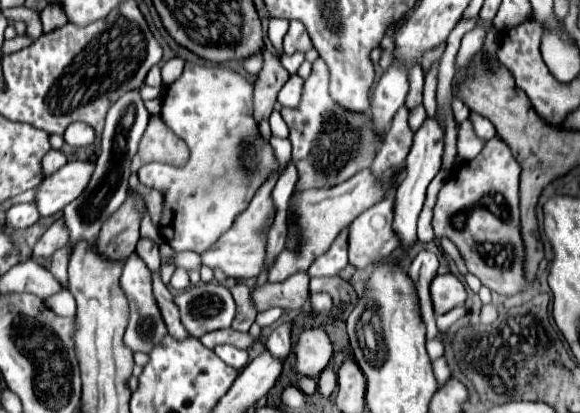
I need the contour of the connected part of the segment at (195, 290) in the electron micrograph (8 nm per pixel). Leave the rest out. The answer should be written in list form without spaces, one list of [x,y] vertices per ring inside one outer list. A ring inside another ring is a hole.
[[[199,282],[175,296],[181,310],[181,322],[187,332],[201,338],[207,332],[229,328],[235,318],[235,300],[231,292],[217,282]]]

